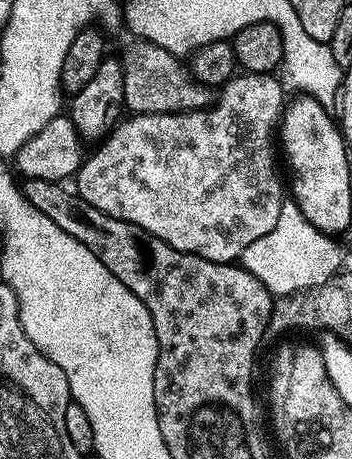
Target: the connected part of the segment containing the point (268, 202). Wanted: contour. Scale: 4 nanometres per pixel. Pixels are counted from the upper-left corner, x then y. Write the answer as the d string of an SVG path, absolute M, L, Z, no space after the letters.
M244 72L233 76L231 80L223 84L212 103L196 112L163 112L162 114L146 114L145 116L132 114L127 117L129 120L127 118L121 119L116 127L111 129L103 143L99 145L101 148L93 156L91 153L81 164L80 169L76 171L74 177L76 195L81 196L86 202L90 202L90 206L102 210L102 214L125 220L150 234L154 234L154 238L162 238L162 242L174 246L174 250L182 250L186 254L201 256L210 262L218 262L219 264L239 261L246 246L250 246L256 238L269 234L270 230L277 225L279 211L286 199L285 185L284 188L280 185L280 176L276 173L278 152L274 147L274 133L277 131L280 117L284 114L286 95L284 96L284 88L275 80L276 78L275 75L266 72Z

